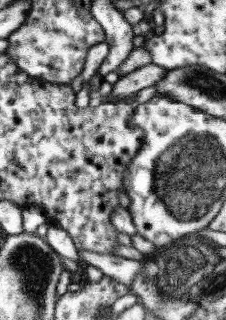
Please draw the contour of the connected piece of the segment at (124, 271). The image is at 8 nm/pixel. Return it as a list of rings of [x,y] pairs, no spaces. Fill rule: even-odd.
[[[80,248],[78,254],[85,263],[98,267],[104,275],[128,286],[142,272],[143,261],[127,259],[115,254],[85,251]]]

